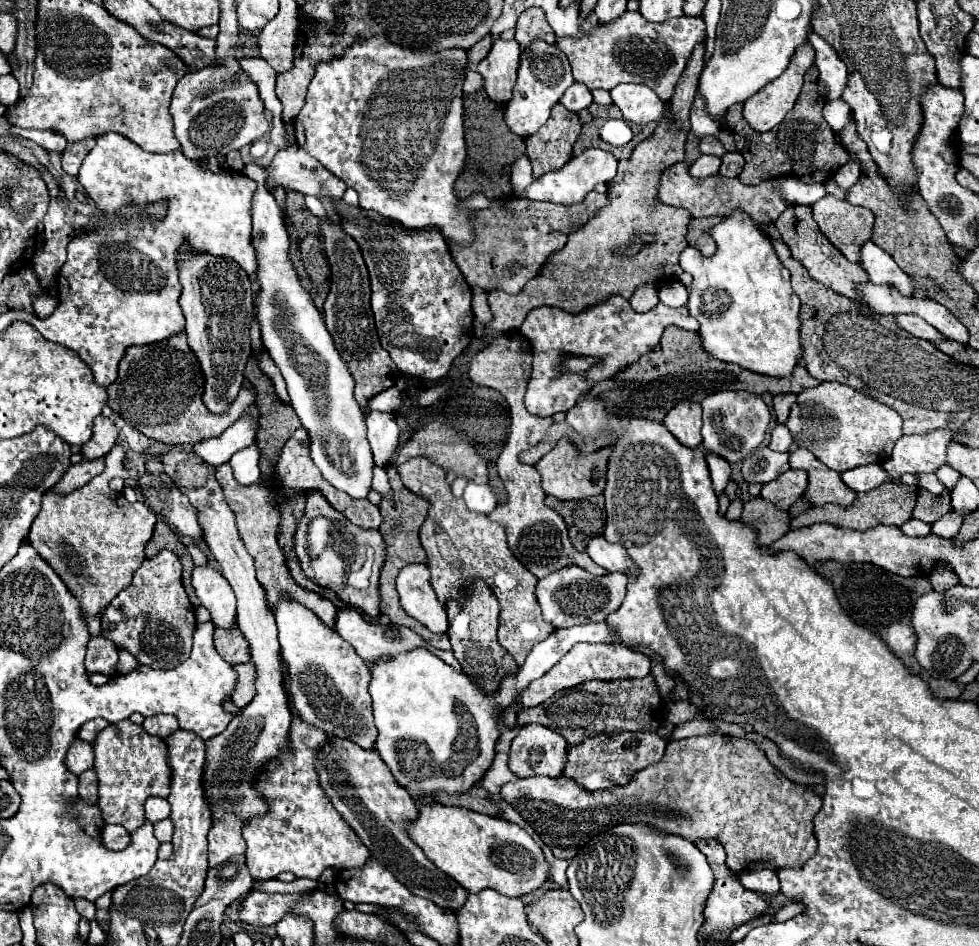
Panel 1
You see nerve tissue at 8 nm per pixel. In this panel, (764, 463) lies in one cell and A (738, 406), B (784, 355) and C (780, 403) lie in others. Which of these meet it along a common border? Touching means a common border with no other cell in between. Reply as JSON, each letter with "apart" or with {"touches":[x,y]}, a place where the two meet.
{"A":{"touches":[751,453]},"B":"apart","C":"apart"}

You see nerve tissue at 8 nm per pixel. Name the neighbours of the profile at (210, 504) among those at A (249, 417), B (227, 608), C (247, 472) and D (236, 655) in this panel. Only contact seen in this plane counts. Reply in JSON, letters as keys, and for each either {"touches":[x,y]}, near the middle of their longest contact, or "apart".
{"A":{"touches":[201,458]},"B":{"touches":[234,595]},"C":"apart","D":{"touches":[246,642]}}

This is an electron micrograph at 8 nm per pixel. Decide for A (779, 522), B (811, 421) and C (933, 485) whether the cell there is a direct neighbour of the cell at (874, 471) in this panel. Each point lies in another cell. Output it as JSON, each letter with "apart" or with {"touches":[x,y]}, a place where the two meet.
{"A":"apart","B":{"touches":[862,465]},"C":"apart"}

